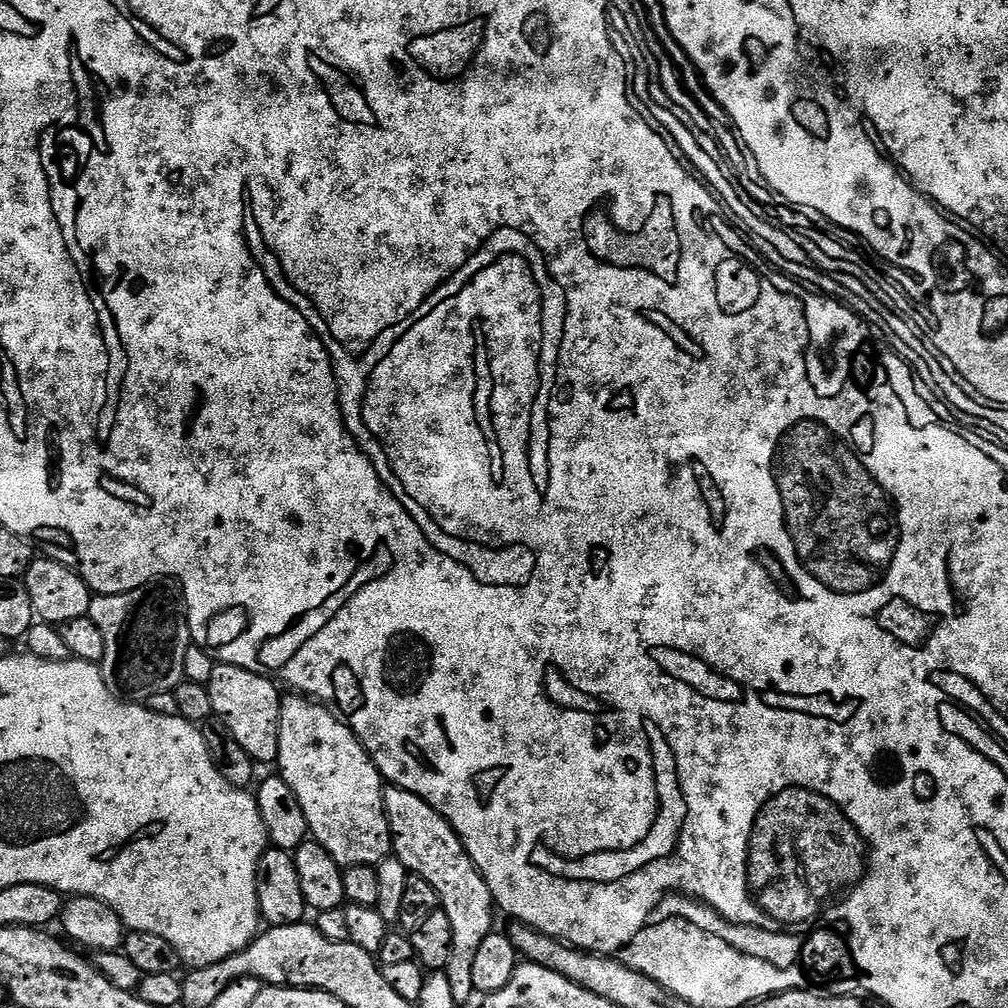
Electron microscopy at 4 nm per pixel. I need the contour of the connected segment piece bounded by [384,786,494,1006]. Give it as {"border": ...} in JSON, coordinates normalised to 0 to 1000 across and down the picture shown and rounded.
{"border":[[[385,780],[381,783],[381,803],[389,824],[390,846],[405,860],[408,868],[418,869],[423,875],[427,875],[427,879],[431,879],[437,892],[437,901],[442,911],[446,911],[450,935],[444,947],[442,963],[450,985],[450,994],[454,998],[460,998],[472,984],[468,969],[470,946],[474,944],[474,938],[478,938],[480,932],[490,924],[490,894],[486,883],[478,867],[462,847],[452,824],[419,792],[398,782]]]}

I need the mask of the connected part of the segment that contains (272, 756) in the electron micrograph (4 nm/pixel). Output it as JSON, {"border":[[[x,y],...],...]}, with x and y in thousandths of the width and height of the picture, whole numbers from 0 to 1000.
{"border":[[[214,659],[204,682],[208,688],[211,711],[229,728],[232,736],[236,736],[236,740],[255,759],[273,759],[276,752],[276,720],[280,693],[275,676],[252,669],[248,665],[240,665],[236,661]]]}

